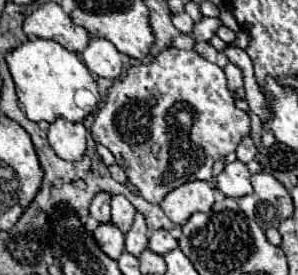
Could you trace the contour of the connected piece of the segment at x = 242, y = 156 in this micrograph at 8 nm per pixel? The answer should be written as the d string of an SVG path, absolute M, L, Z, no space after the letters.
M243 137L235 153L237 153L237 159L239 159L239 161L249 163L249 161L255 157L255 153L257 153L257 149L255 149L255 145L253 145L251 137Z

